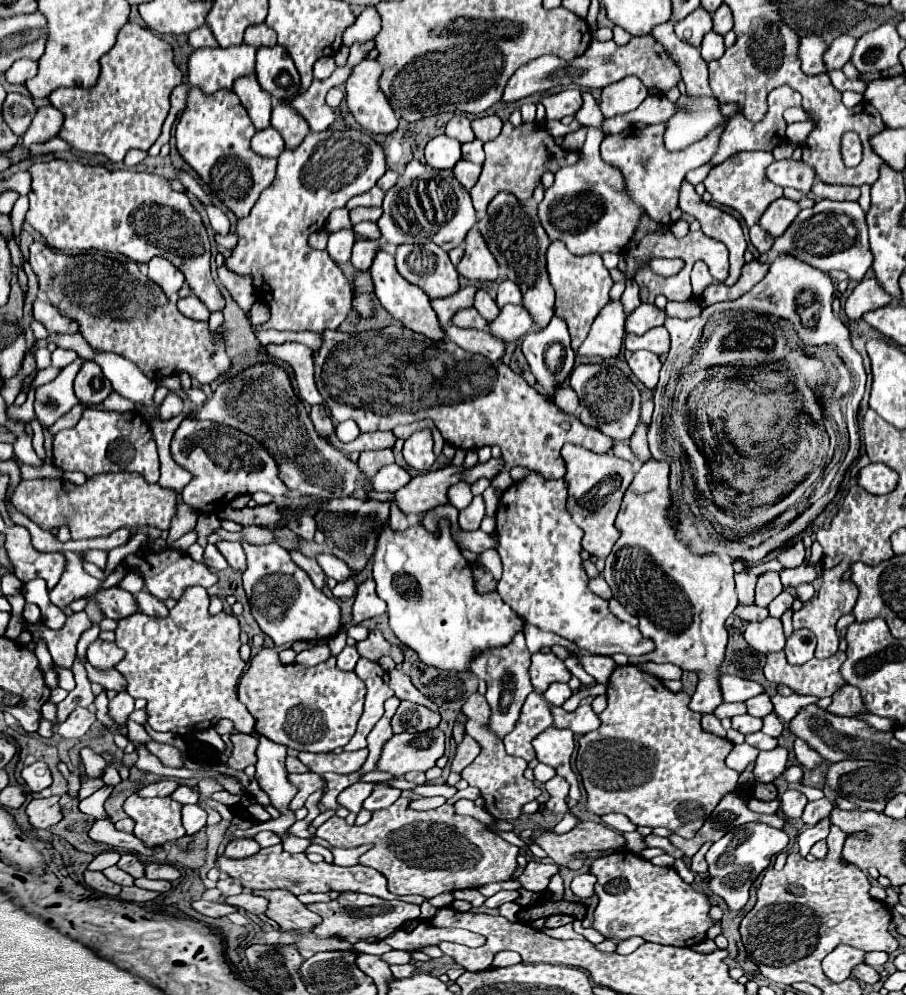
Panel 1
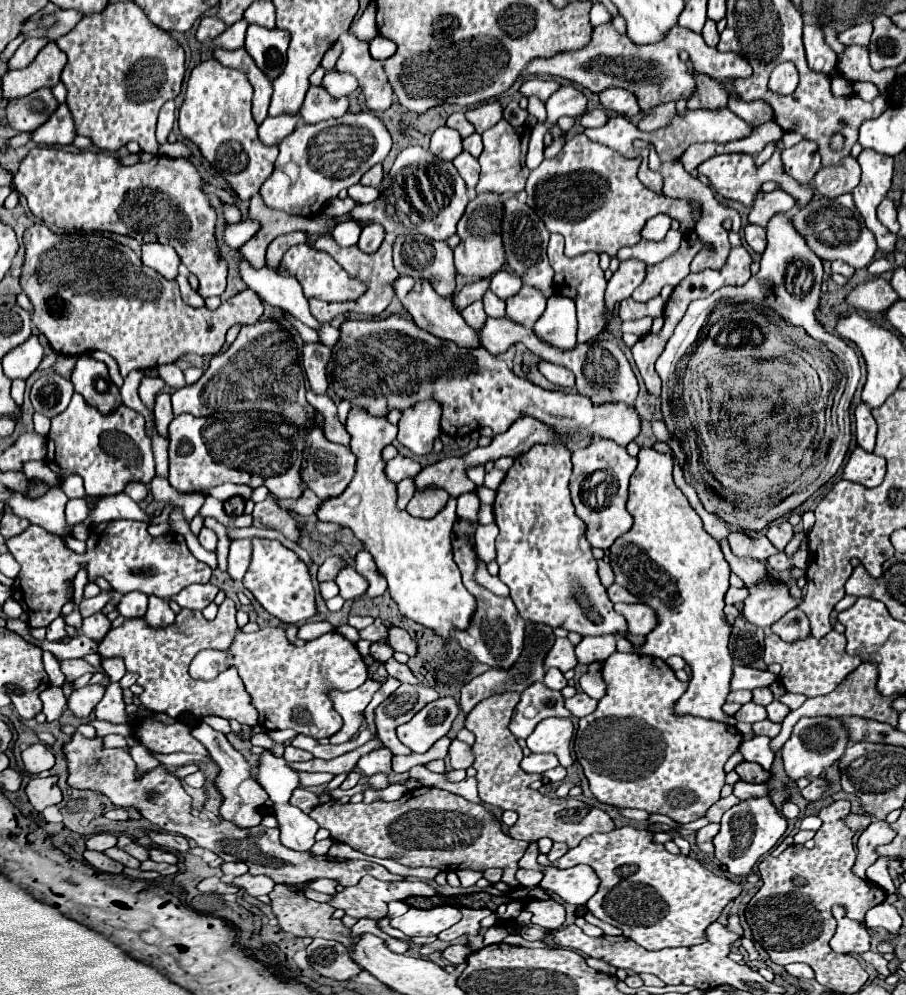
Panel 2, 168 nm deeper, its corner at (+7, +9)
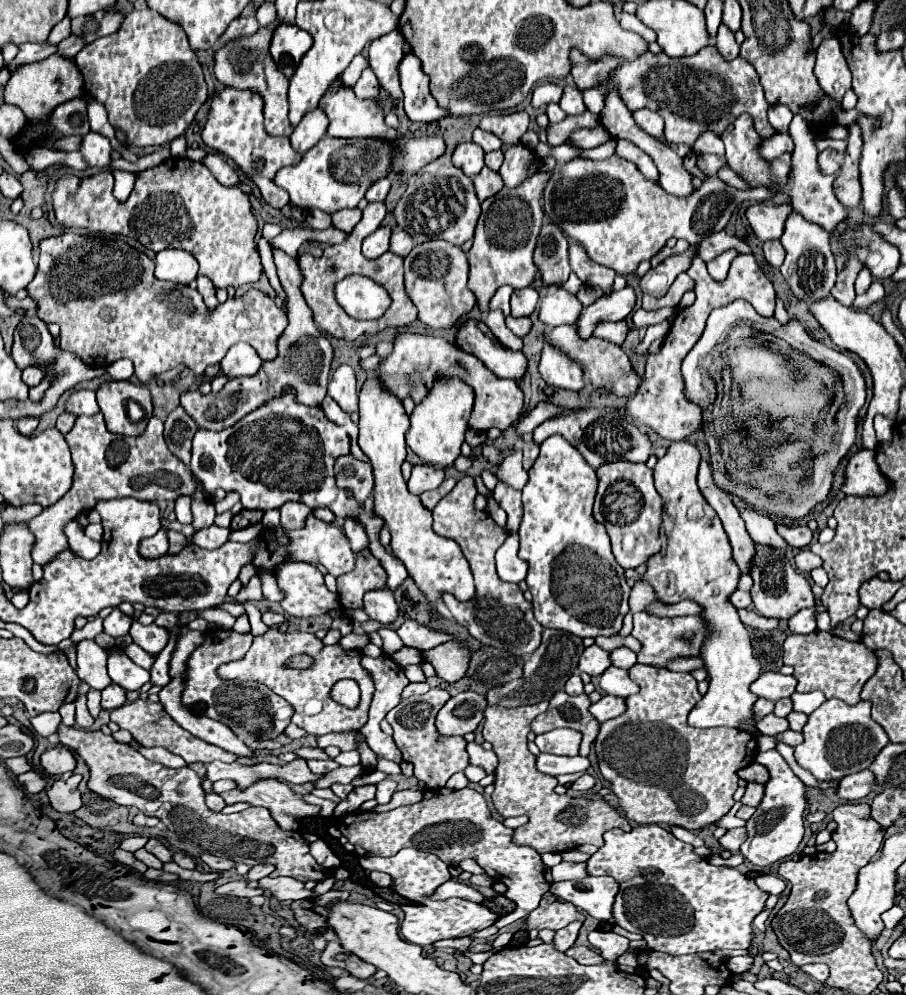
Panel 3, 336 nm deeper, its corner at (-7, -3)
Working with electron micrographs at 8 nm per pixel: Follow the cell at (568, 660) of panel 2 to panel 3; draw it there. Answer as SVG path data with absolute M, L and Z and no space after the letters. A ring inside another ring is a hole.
M598 644L586 648L584 654L580 656L580 664L578 664L580 672L586 672L590 676L600 676L610 666L612 666L610 652L608 650L602 650Z

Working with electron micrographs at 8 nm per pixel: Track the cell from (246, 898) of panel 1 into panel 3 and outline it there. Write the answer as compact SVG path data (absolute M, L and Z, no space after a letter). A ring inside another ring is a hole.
M278 876L278 878L262 878L258 880L254 886L262 888L262 890L270 890L280 902L294 902L294 900L315 899L321 896L326 890L331 890L335 878L333 876L326 880L317 882L314 891L306 890L304 884L296 878L284 878L284 876Z

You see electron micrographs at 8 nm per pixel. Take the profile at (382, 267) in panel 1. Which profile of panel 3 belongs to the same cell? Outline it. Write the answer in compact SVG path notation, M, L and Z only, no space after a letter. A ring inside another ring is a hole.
M468 320L466 324L460 324L456 344L464 352L478 356L498 378L520 380L528 368L526 356L502 346L484 322Z

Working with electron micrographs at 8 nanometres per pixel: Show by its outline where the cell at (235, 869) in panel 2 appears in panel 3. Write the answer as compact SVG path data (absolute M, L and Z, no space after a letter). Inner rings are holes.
M258 864L258 866L254 866L254 868L248 872L246 880L248 880L248 882L256 882L256 880L260 880L260 878L264 878L264 876L270 876L272 872L274 872L274 866L272 866L272 864Z

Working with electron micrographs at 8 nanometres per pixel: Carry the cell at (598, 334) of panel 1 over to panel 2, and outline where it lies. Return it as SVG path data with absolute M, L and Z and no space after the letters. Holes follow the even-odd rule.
M626 260L612 274L612 278L608 280L608 286L606 286L606 296L604 296L606 326L610 326L610 322L612 322L614 306L618 302L630 298L634 288L644 280L644 270L646 270L644 262L640 262L640 260Z

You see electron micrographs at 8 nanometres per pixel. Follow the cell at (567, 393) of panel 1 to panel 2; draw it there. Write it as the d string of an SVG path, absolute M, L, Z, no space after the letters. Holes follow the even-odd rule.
M542 360L542 362L540 362L540 372L542 372L552 384L556 384L556 386L560 386L560 388L574 388L574 374L572 374L570 370L566 370L566 368L562 368L562 366L554 366L554 364Z

